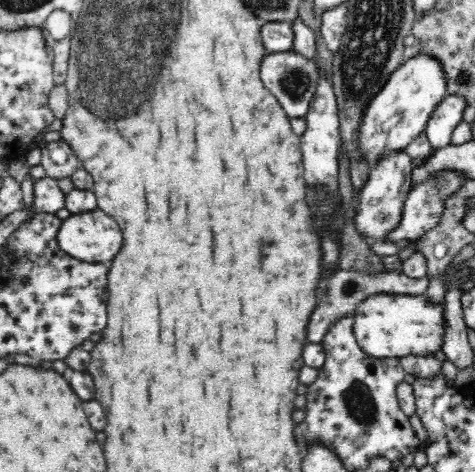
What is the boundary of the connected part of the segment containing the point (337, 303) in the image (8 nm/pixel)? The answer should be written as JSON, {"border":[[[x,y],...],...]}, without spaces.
{"border":[[[340,269],[337,273],[333,274],[332,278],[326,282],[325,297],[317,304],[314,312],[310,315],[308,320],[308,330],[306,330],[306,336],[308,336],[308,343],[320,343],[324,334],[328,332],[330,324],[336,320],[336,318],[342,318],[342,316],[354,316],[354,308],[356,304],[361,300],[364,300],[366,296],[370,294],[378,293],[398,293],[403,295],[424,295],[430,284],[430,279],[423,278],[408,278],[404,274],[398,274],[396,272],[384,271],[378,276],[367,276],[360,272],[352,272]]]}

